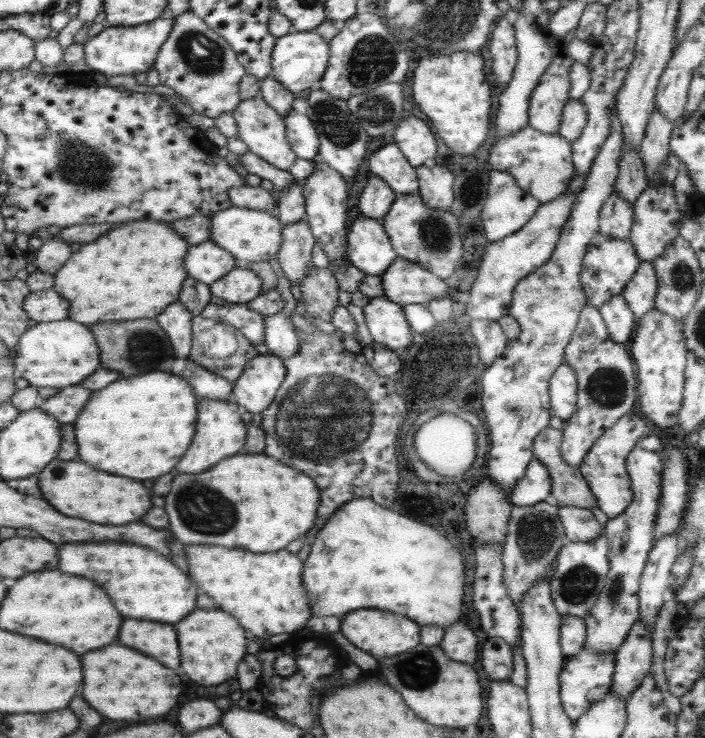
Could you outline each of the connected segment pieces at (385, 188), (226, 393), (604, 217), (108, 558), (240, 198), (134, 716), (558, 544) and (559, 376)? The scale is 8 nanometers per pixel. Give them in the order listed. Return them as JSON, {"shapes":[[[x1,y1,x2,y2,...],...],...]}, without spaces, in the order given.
{"shapes":[[[371,175,360,196,360,212,364,216,382,220,397,196,384,180]],[[188,358,186,360,186,366,180,375,188,379,188,383,194,387,194,392,199,398,208,398,208,400,228,400,230,398,234,390,233,382,194,364]],[[614,192,602,204,599,213,599,230,606,236,628,239,634,218,634,206]],[[68,544,60,546,60,570,76,576,96,580,114,600,118,612,130,618,144,618,174,624,196,610,198,586,192,578,176,568,171,559,162,558,158,552,128,544]],[[242,185,238,188,231,188,229,198,233,207,266,211,275,217,277,216,277,201,272,196,271,191,266,190,266,188]],[[112,644,108,648,92,650,82,656,84,664,84,688,82,694,92,708,102,716,118,722,144,722,168,714,180,696,180,678,160,662,130,650,126,646]],[[546,501,532,506,512,505,505,543,502,548,502,563,504,563,504,585,514,604,518,606,520,597,536,585,550,569,556,560,560,549,568,544,568,538,558,517,559,505]],[[564,361,549,379,550,414,566,422,572,419,578,402,578,377]]]}

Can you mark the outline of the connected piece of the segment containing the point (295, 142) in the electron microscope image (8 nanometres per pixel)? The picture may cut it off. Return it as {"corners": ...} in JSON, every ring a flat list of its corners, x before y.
{"corners":[[294,109,282,117,286,121,287,140,296,157,308,161,318,159,319,137,312,120]]}

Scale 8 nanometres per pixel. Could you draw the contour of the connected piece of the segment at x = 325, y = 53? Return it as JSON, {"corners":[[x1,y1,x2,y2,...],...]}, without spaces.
{"corners":[[294,31,277,37,272,50,272,72,270,76,286,87,288,91,299,94,306,88,315,88,320,82,330,58,328,41,316,31]]}

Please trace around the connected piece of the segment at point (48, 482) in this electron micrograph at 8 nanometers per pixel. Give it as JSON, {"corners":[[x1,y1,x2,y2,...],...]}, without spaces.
{"corners":[[58,458,52,460,38,474,38,485,44,498,66,516,76,516,84,520,94,520,96,524,126,524,140,520,152,508,150,490,140,480,130,480,124,476,114,476,96,470,80,460,66,462]]}

